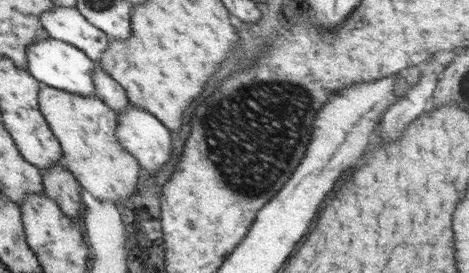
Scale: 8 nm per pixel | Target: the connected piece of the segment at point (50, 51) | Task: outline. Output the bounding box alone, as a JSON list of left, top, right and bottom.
[28,38,96,96]

